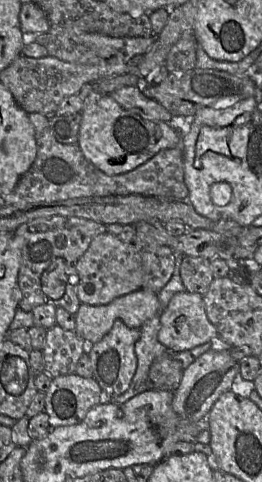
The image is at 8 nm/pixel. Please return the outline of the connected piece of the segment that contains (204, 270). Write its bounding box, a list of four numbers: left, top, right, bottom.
[180,255,214,295]

